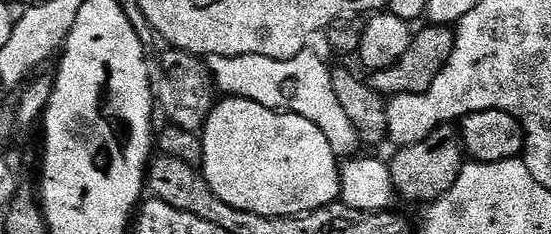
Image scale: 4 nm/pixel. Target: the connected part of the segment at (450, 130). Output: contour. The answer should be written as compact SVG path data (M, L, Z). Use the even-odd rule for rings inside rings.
M443 125L432 129L432 133L428 133L428 137L424 137L424 141L416 141L416 145L398 147L395 152L395 155L390 159L390 164L388 163L388 170L390 172L390 186L399 200L407 199L410 203L429 205L435 199L444 197L448 193L448 189L452 189L456 185L456 181L462 178L464 152L462 149L462 133L457 126Z

